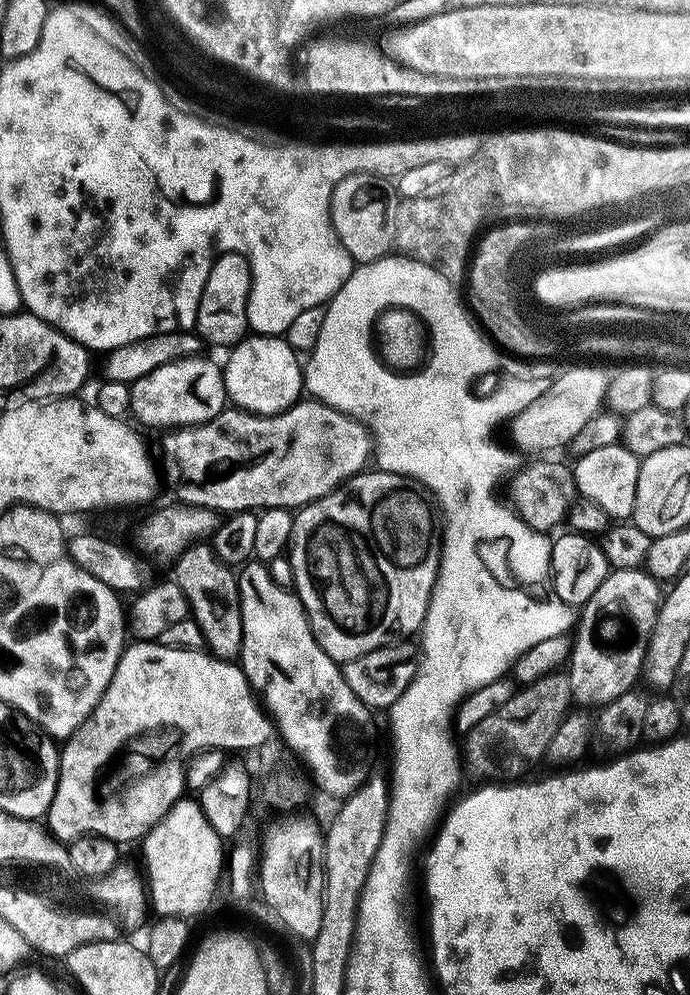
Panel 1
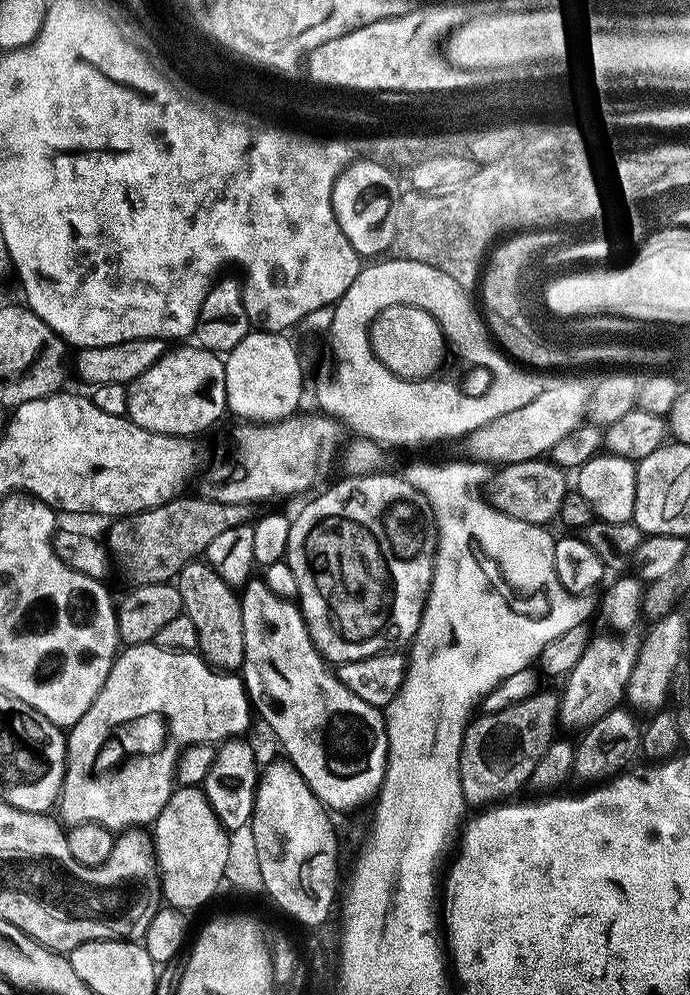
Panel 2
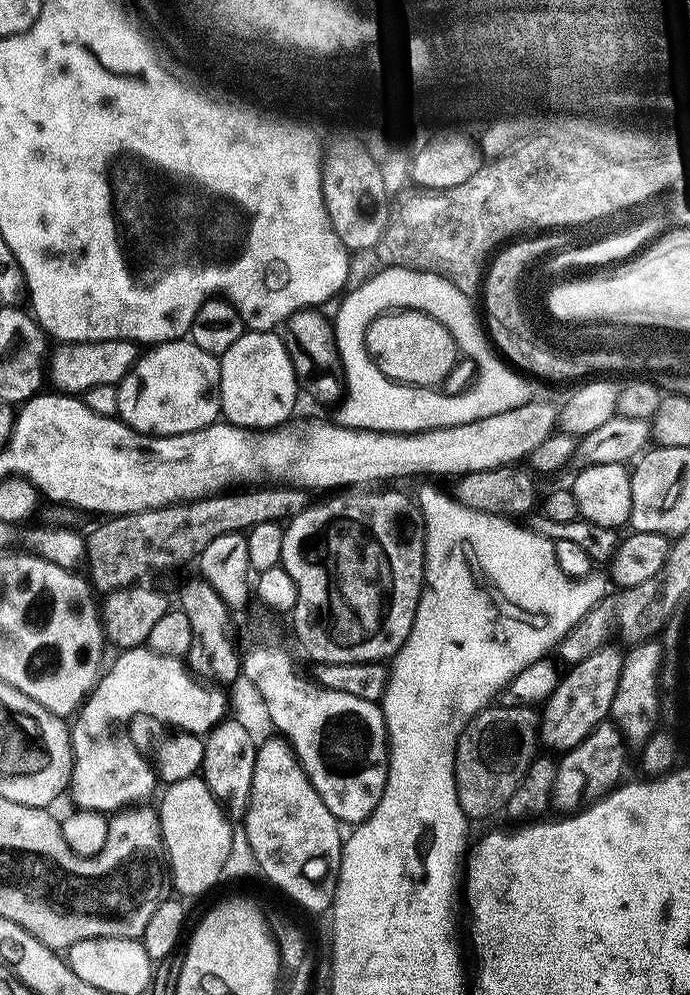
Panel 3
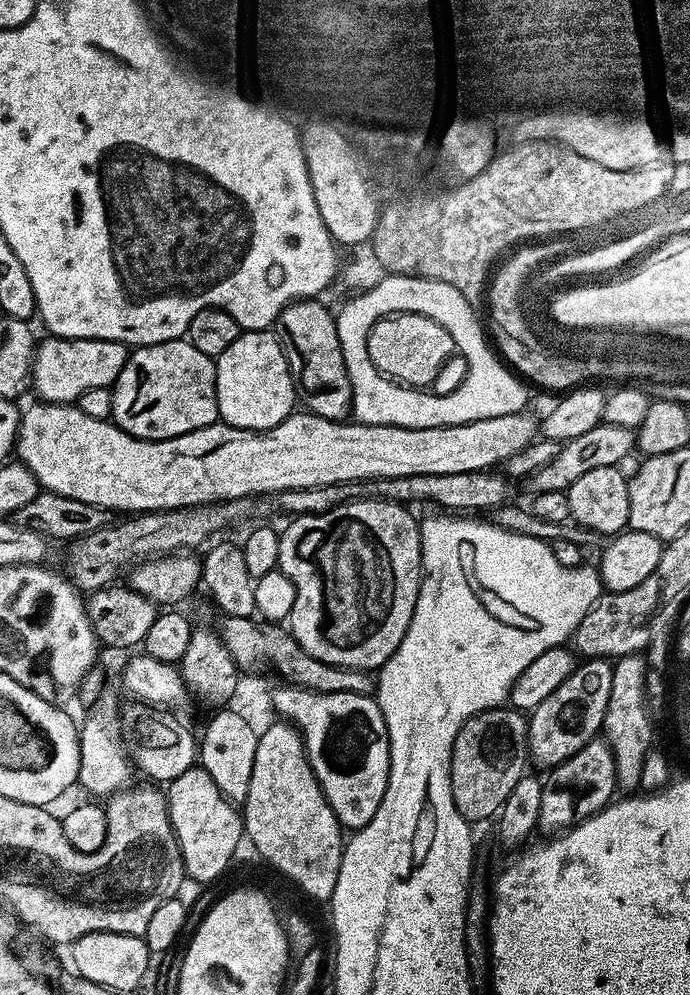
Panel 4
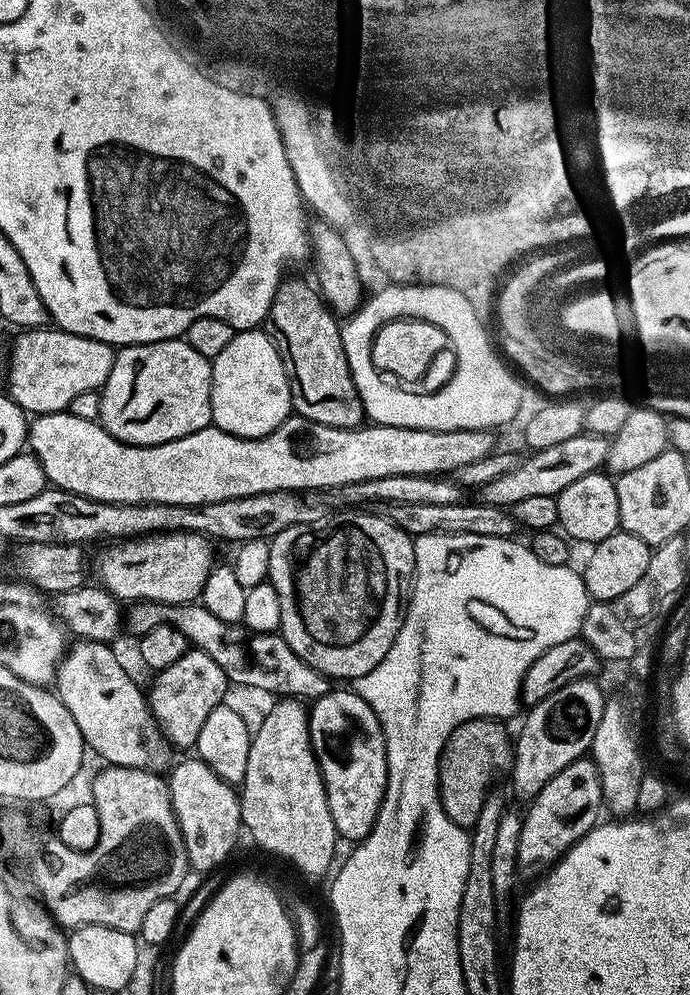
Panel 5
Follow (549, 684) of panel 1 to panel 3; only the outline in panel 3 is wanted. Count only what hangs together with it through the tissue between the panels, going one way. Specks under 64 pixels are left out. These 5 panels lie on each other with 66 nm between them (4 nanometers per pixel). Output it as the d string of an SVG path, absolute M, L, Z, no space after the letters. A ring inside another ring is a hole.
M489 706L477 712L456 743L456 789L458 802L469 821L476 822L507 805L510 794L522 782L530 762L541 747L541 713L532 706Z

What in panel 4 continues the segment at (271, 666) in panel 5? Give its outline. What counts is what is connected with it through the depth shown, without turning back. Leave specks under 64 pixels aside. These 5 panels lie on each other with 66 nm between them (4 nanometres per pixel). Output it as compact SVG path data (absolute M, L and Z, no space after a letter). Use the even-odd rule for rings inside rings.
M224 616L218 625L220 633L220 641L226 646L226 650L230 650L230 658L234 658L236 667L241 673L248 674L252 668L260 668L263 664L276 664L276 668L285 676L289 685L297 688L308 688L311 692L321 692L322 694L334 694L335 692L349 692L350 694L358 694L359 696L372 696L374 692L374 676L371 671L363 668L339 668L333 664L322 662L318 658L314 658L310 654L306 654L306 650L300 648L300 644L292 637L291 631L282 630L280 626L262 626L259 628L255 624L255 619L246 616Z

